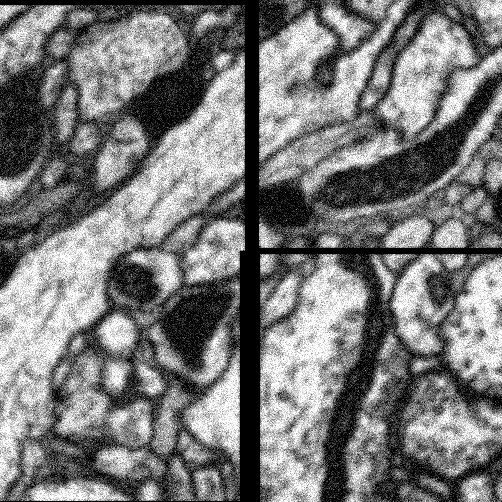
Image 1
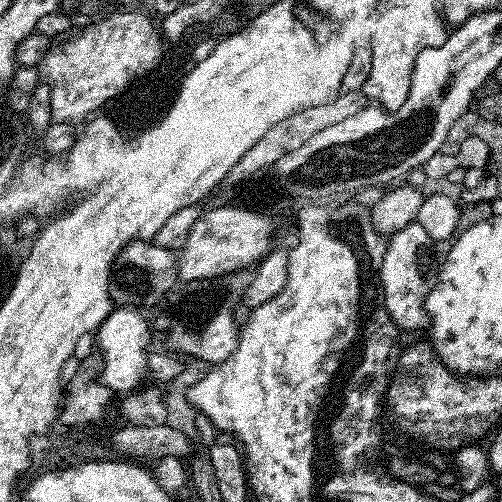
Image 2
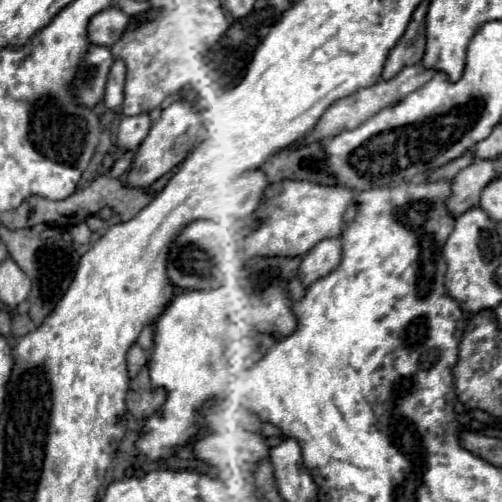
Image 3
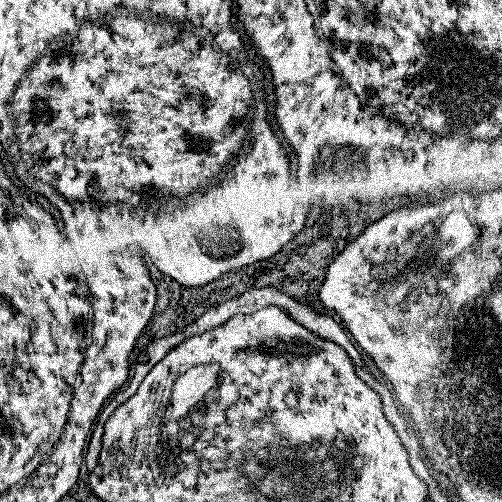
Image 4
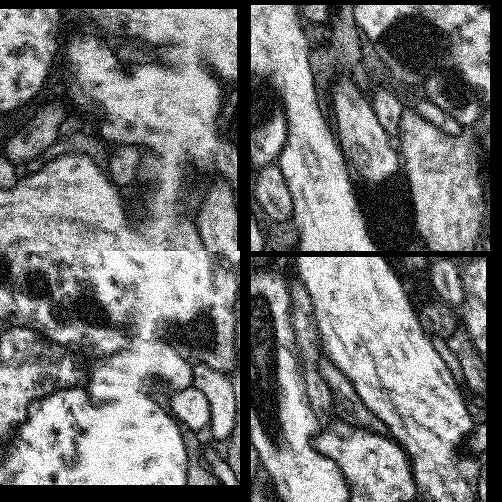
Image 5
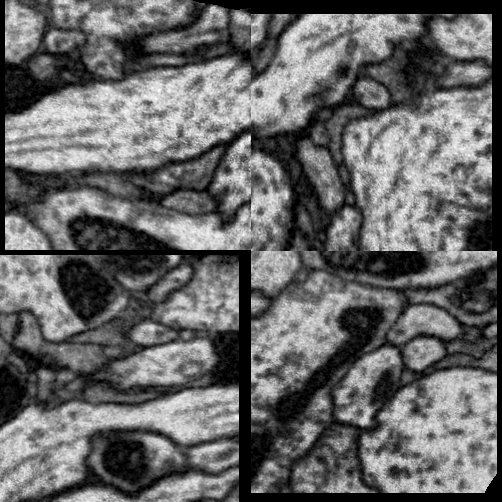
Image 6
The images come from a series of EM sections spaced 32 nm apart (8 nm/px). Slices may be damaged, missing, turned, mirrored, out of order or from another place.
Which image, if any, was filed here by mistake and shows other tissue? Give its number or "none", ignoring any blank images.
4

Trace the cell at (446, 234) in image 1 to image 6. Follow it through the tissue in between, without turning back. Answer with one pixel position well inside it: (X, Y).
(421, 352)

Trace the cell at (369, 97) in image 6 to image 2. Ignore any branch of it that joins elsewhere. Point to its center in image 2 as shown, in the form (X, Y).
(161, 369)

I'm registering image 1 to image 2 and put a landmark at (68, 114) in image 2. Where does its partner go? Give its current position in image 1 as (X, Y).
(93, 115)

